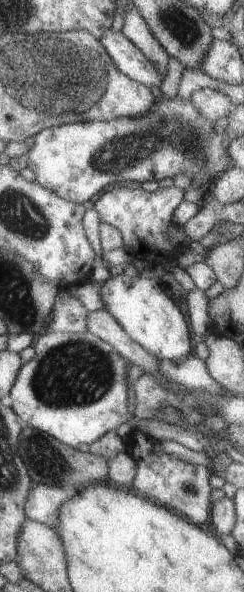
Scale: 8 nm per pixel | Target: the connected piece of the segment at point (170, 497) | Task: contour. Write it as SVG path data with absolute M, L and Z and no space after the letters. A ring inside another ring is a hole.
M142 427L133 429L130 436L124 439L124 442L127 448L125 452L130 454L136 463L132 490L155 503L165 506L177 515L187 518L195 525L204 524L210 518L213 507L210 492L213 488L210 487L208 478L212 473L211 468L189 463L167 453L161 442Z

